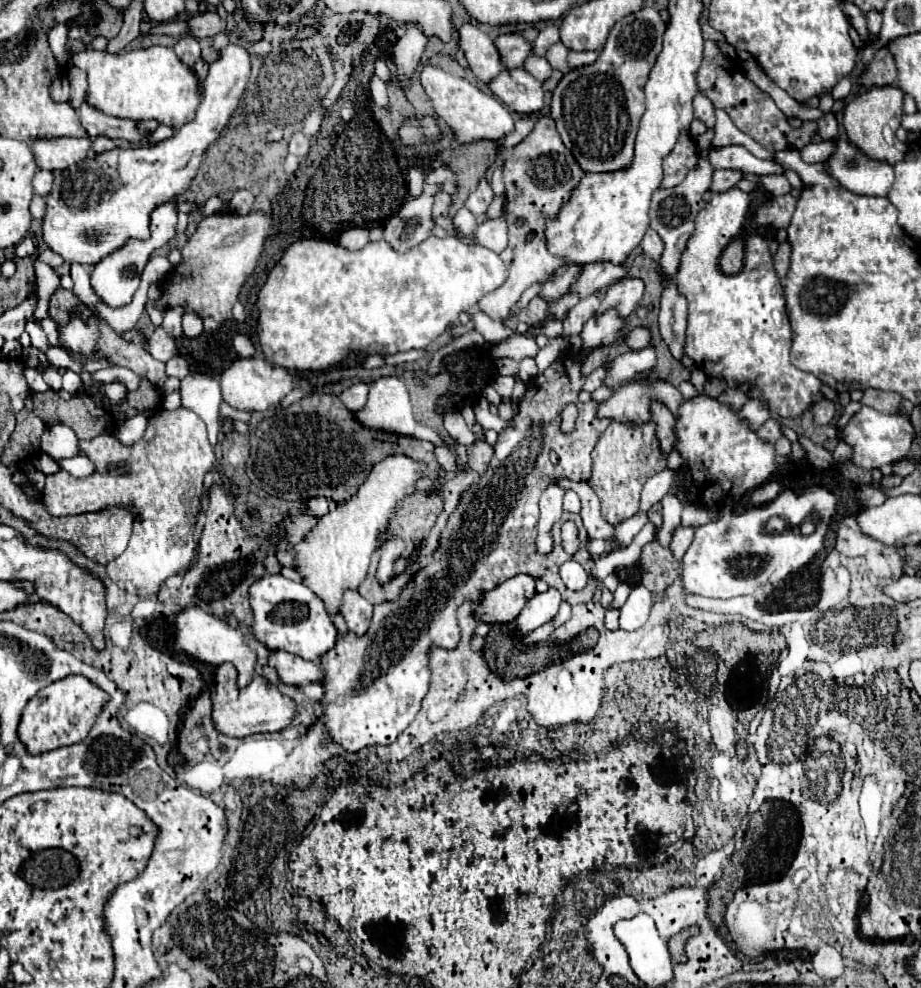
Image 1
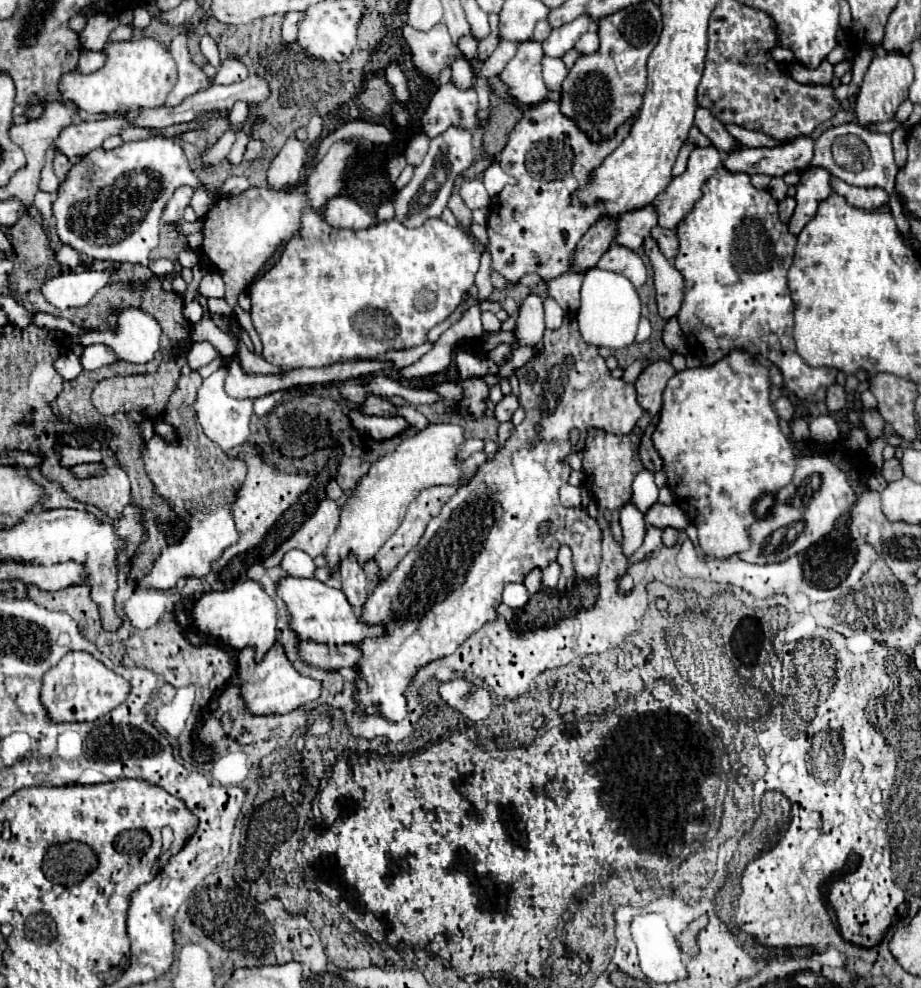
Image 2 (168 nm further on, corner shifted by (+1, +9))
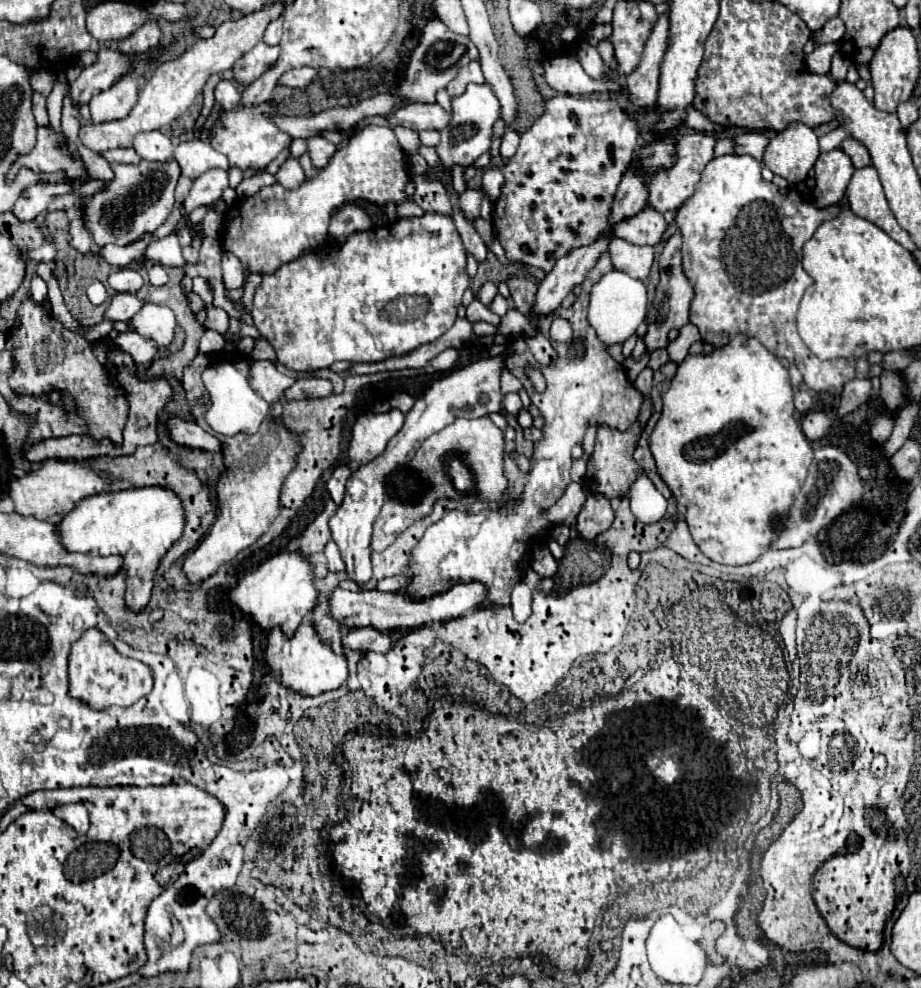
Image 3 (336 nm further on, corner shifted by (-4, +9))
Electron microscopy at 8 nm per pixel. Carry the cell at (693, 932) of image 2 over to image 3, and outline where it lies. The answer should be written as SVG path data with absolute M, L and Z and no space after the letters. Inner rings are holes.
M713 922L703 930L703 938L699 940L699 944L705 948L711 964L723 964L723 960L725 960L721 954L717 954L717 948L715 948L715 942L723 932L725 932L725 924L723 922Z

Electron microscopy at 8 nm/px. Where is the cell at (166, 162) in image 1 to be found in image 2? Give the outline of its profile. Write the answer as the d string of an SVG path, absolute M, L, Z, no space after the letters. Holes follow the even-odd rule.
M152 136L138 142L124 142L114 150L96 148L82 156L82 160L70 168L70 172L58 186L58 198L52 204L56 218L56 236L62 244L72 246L88 258L148 264L150 250L158 246L158 224L164 204L170 200L174 190L184 184L192 188L202 188L200 180L194 176L186 160L184 148L170 138Z

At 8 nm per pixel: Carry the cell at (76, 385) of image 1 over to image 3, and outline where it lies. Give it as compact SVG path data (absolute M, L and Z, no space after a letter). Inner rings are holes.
M133 330L119 334L115 340L117 340L117 344L121 344L121 348L125 348L125 352L129 352L133 356L133 360L137 364L151 362L153 356L159 352L157 342L153 338L145 338Z

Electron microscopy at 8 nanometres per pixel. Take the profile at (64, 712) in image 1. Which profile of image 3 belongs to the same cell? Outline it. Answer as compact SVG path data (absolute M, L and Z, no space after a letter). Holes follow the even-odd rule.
M89 628L71 648L69 684L71 684L69 694L73 698L85 700L91 708L97 710L105 710L109 706L127 708L151 692L153 674L147 664L121 656L99 628Z

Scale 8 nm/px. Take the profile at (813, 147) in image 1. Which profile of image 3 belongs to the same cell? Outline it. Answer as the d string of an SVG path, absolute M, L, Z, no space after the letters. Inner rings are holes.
M791 122L785 130L777 132L771 138L769 148L765 150L763 164L769 166L773 170L773 174L783 176L789 184L801 184L807 178L807 174L813 168L817 158L819 158L819 140L817 140L813 128L809 128L807 124L801 124L801 122Z

